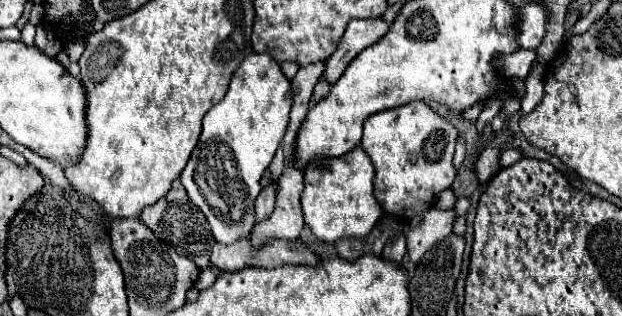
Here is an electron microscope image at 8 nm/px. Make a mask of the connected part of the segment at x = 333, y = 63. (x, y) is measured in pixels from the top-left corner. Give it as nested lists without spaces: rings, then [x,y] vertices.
[[[383,17],[349,21],[349,25],[337,45],[337,51],[327,59],[327,69],[325,69],[323,77],[329,83],[335,83],[337,77],[343,75],[345,67],[355,59],[355,55],[361,53],[363,49],[367,49],[369,45],[377,43],[387,31],[389,31],[389,25],[385,23]]]

